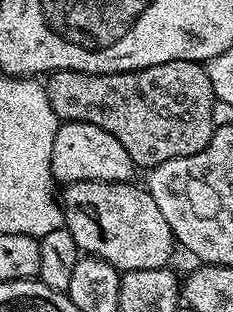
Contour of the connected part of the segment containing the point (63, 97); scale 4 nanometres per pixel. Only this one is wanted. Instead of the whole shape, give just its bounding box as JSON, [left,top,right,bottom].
[44,61,215,167]

